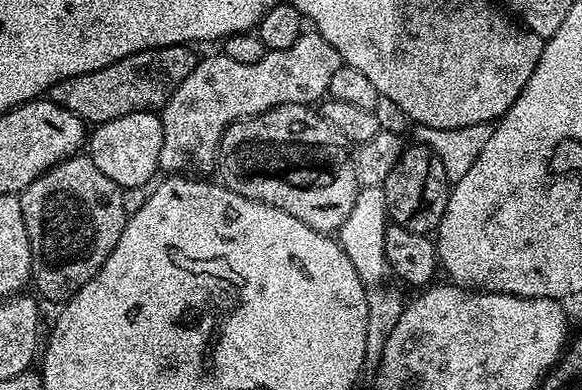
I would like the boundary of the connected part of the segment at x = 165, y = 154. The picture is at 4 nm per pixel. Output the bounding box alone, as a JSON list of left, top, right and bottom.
[159,30,341,174]

